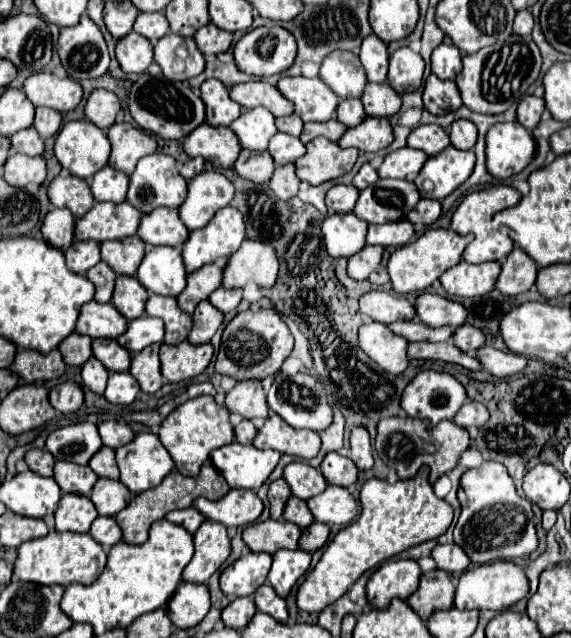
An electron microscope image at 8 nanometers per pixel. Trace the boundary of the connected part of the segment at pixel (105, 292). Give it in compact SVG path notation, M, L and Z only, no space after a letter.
M100 262L100 264L96 264L94 268L90 268L88 272L86 272L86 276L88 276L88 280L96 286L96 296L94 296L94 300L96 302L110 302L110 298L112 298L112 292L114 292L114 280L116 280L116 274L114 274L114 270L106 264L106 262Z

